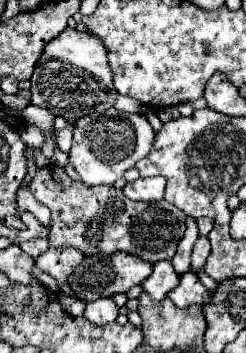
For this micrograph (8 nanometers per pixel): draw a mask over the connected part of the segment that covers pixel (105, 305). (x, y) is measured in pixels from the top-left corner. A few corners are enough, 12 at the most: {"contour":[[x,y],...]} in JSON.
{"contour":[[112,299],[86,303],[84,317],[94,325],[114,323],[118,305]]}

